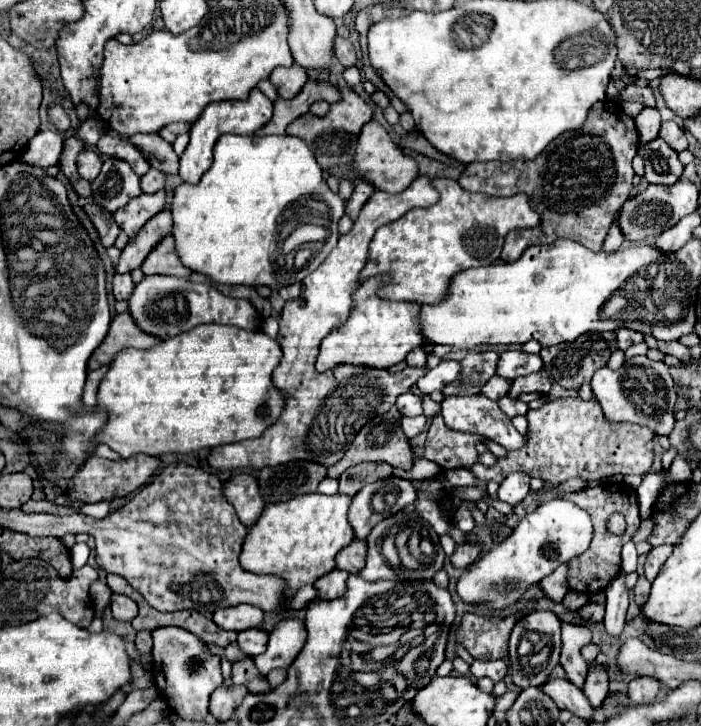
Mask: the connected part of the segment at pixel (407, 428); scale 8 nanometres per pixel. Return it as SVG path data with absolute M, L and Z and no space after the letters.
M418 415L418 417L402 417L402 431L408 439L416 437L422 429L426 427L426 417Z

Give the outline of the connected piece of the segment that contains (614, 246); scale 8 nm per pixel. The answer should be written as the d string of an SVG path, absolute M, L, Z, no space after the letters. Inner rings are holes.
M616 223L610 227L610 231L608 231L608 235L606 235L606 241L604 241L604 251L606 253L612 253L612 251L618 251L620 249L620 245L622 245L622 241L624 241L624 237L622 237L622 233L620 233L620 229L616 227Z

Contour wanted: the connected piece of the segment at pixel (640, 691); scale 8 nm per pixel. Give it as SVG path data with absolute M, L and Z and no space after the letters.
M638 677L628 683L628 697L632 703L650 703L660 691L660 683L652 677Z

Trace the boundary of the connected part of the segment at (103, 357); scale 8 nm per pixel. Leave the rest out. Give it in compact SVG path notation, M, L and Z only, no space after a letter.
M120 313L112 319L110 323L110 331L106 335L106 339L100 343L100 347L92 353L90 361L88 361L88 369L94 371L100 365L110 365L110 361L116 357L116 353L120 349L126 347L136 347L136 349L150 349L158 343L160 339L150 337L146 333L142 333L134 321L130 321L130 313Z

